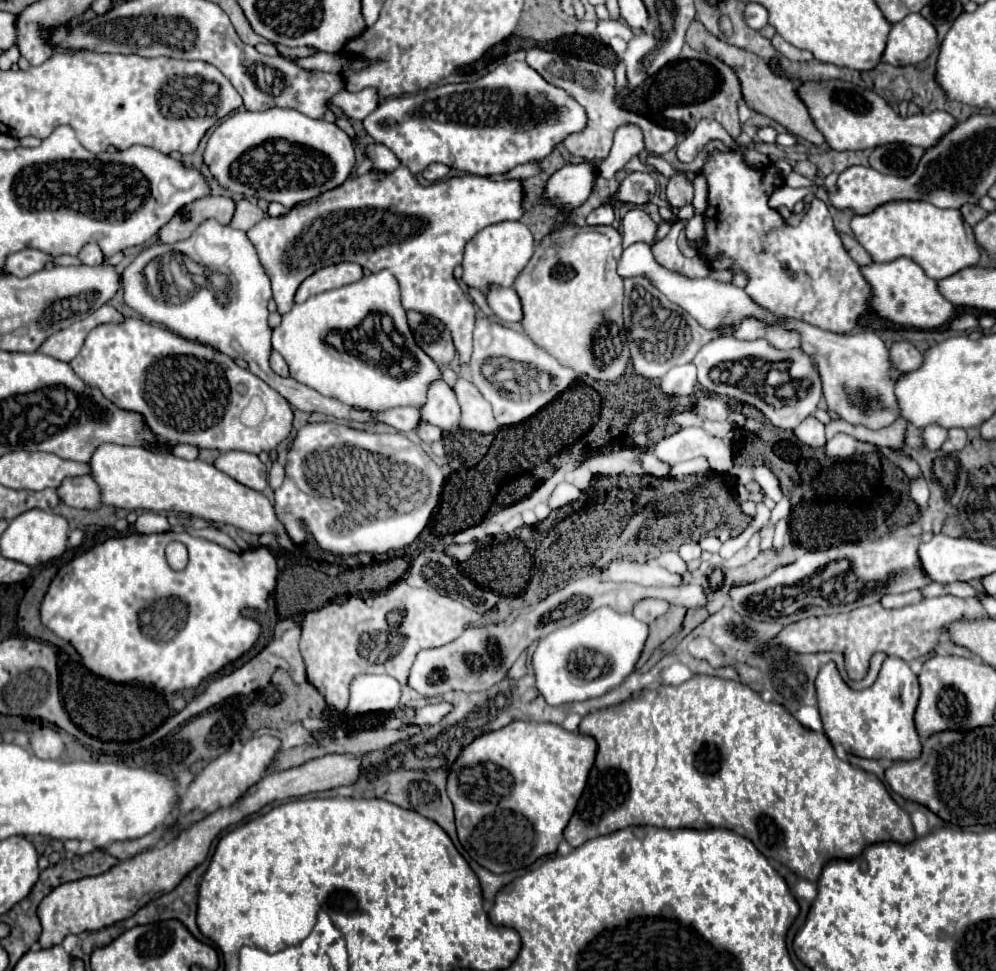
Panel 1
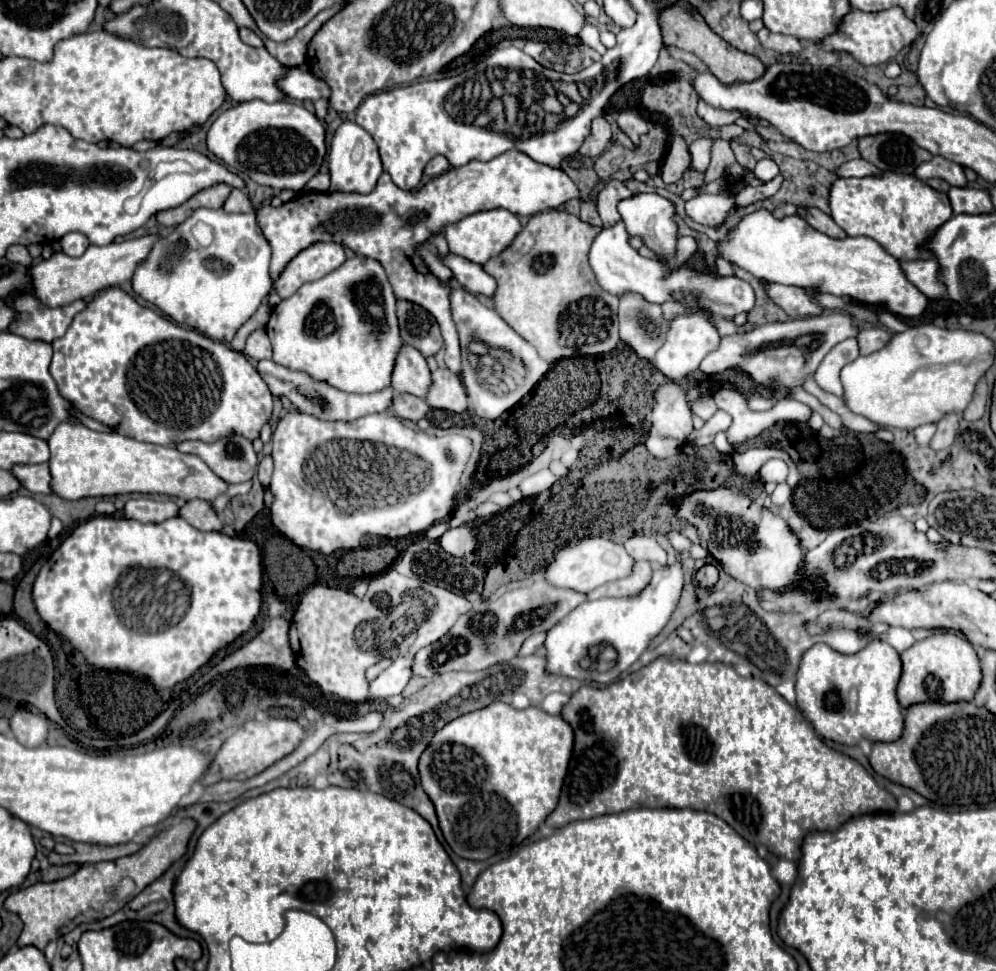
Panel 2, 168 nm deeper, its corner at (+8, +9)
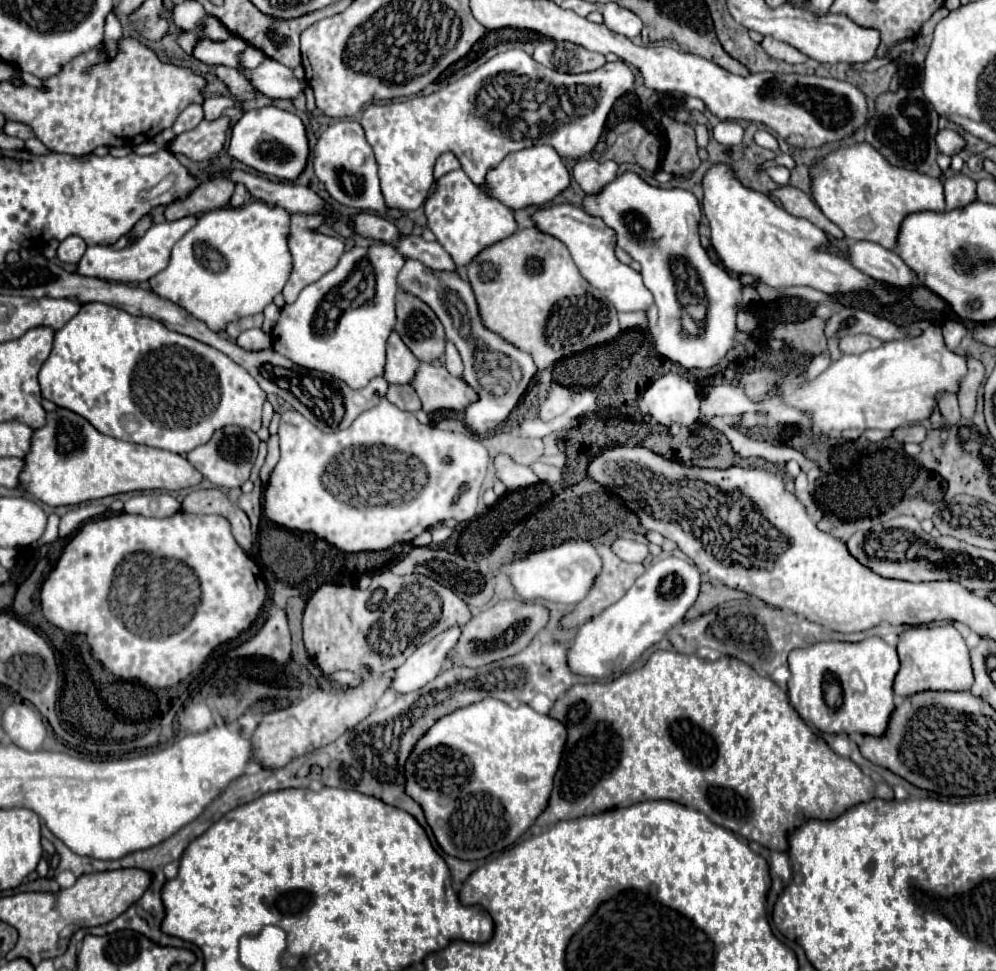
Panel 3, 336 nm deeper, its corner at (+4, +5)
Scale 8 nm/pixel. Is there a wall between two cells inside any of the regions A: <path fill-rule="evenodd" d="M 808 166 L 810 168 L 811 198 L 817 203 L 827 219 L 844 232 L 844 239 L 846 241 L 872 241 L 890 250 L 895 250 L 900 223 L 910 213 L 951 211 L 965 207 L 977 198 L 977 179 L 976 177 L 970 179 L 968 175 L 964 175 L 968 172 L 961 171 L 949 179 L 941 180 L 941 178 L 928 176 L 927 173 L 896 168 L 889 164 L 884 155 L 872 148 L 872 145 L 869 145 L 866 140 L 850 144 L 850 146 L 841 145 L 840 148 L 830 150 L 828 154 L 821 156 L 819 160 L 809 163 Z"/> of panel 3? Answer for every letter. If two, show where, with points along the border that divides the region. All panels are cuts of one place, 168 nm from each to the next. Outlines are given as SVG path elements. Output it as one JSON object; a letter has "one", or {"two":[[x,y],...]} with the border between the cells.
{"A":{"two":[[943,180],[942,190],[945,209]]}}

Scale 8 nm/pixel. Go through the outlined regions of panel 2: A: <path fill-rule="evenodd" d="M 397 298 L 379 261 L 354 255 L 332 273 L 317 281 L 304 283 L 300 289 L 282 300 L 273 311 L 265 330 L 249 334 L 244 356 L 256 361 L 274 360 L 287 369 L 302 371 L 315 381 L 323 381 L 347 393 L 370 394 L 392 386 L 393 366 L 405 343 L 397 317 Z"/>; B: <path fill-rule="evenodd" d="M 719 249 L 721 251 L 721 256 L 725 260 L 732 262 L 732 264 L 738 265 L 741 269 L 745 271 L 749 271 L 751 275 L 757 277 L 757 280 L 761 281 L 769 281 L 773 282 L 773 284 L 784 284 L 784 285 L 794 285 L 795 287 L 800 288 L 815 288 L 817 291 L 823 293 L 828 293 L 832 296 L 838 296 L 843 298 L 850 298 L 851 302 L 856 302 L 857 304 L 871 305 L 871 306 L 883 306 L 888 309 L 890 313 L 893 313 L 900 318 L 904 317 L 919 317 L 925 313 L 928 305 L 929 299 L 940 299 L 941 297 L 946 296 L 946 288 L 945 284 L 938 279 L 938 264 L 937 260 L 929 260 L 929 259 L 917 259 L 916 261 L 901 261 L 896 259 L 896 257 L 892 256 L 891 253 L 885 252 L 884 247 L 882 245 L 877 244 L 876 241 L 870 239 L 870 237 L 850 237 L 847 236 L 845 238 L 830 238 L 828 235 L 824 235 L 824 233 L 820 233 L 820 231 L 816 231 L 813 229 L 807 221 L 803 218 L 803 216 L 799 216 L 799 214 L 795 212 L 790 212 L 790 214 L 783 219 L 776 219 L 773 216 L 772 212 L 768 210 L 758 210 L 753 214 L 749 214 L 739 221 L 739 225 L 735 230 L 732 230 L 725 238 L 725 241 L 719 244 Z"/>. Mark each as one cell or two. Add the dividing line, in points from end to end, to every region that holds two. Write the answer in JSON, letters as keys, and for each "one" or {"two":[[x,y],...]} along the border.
{"A":{"two":[[266,329],[270,344],[273,359]]},"B":{"two":[[901,262],[900,269],[904,275],[928,299]]}}

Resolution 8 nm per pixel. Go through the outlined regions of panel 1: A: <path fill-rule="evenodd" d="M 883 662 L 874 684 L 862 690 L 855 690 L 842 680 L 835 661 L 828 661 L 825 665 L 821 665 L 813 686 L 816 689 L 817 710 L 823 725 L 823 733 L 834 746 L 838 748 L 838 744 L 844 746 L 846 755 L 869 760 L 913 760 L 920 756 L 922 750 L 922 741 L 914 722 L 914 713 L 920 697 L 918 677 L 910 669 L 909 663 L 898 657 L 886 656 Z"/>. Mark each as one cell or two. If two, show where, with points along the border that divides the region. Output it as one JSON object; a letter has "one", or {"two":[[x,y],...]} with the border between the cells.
{"A":"one"}

